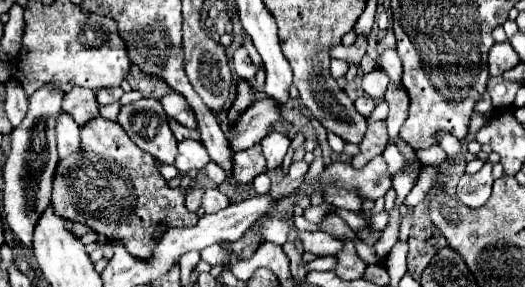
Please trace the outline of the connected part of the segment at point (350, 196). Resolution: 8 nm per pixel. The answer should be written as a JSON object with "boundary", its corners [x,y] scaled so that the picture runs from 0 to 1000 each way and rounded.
{"boundary":[[[728,544],[705,557],[693,585],[678,592],[670,585],[670,571],[663,564],[636,564],[617,578],[617,599],[602,620],[602,627],[579,627],[571,641],[571,655],[564,655],[564,676],[579,676],[587,690],[594,690],[602,669],[613,669],[613,697],[621,711],[632,711],[640,725],[655,725],[667,739],[686,739],[690,732],[690,704],[693,697],[720,697],[728,683],[735,683],[735,669],[747,655],[743,613],[739,613],[739,578],[731,564]]]}

